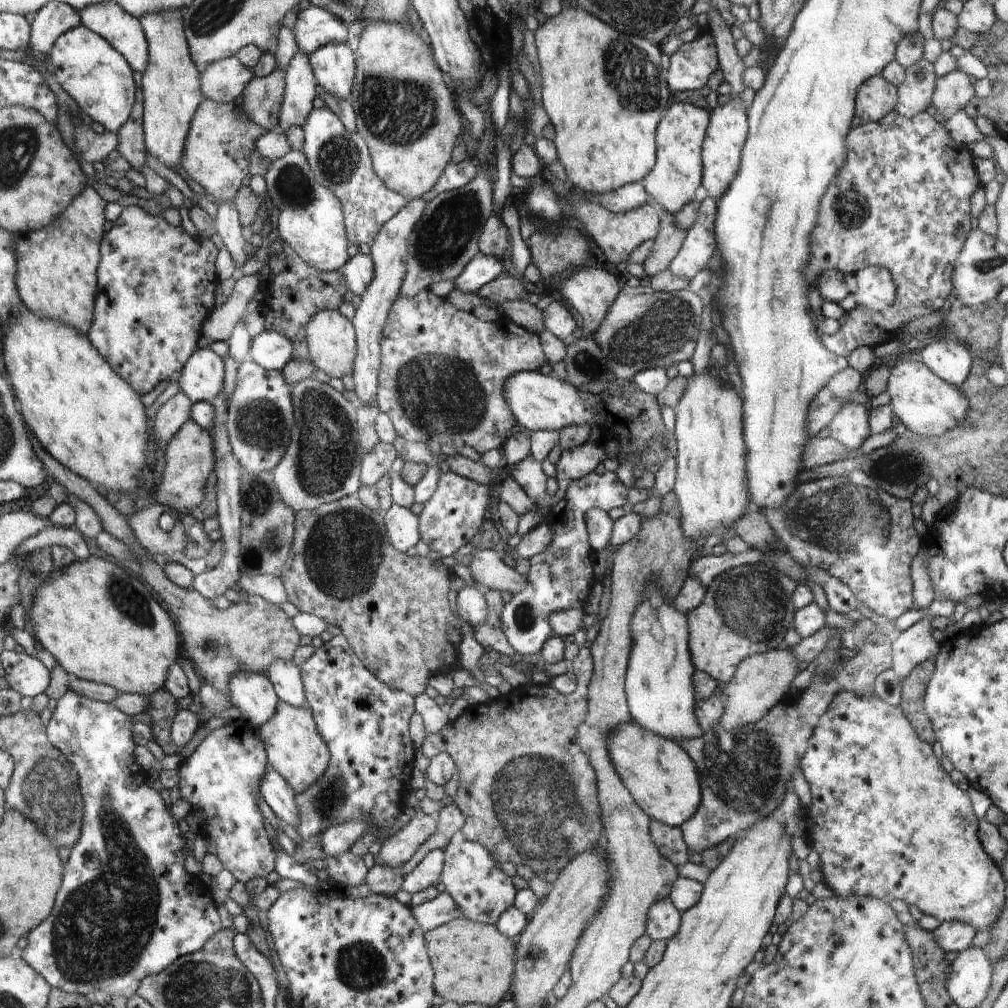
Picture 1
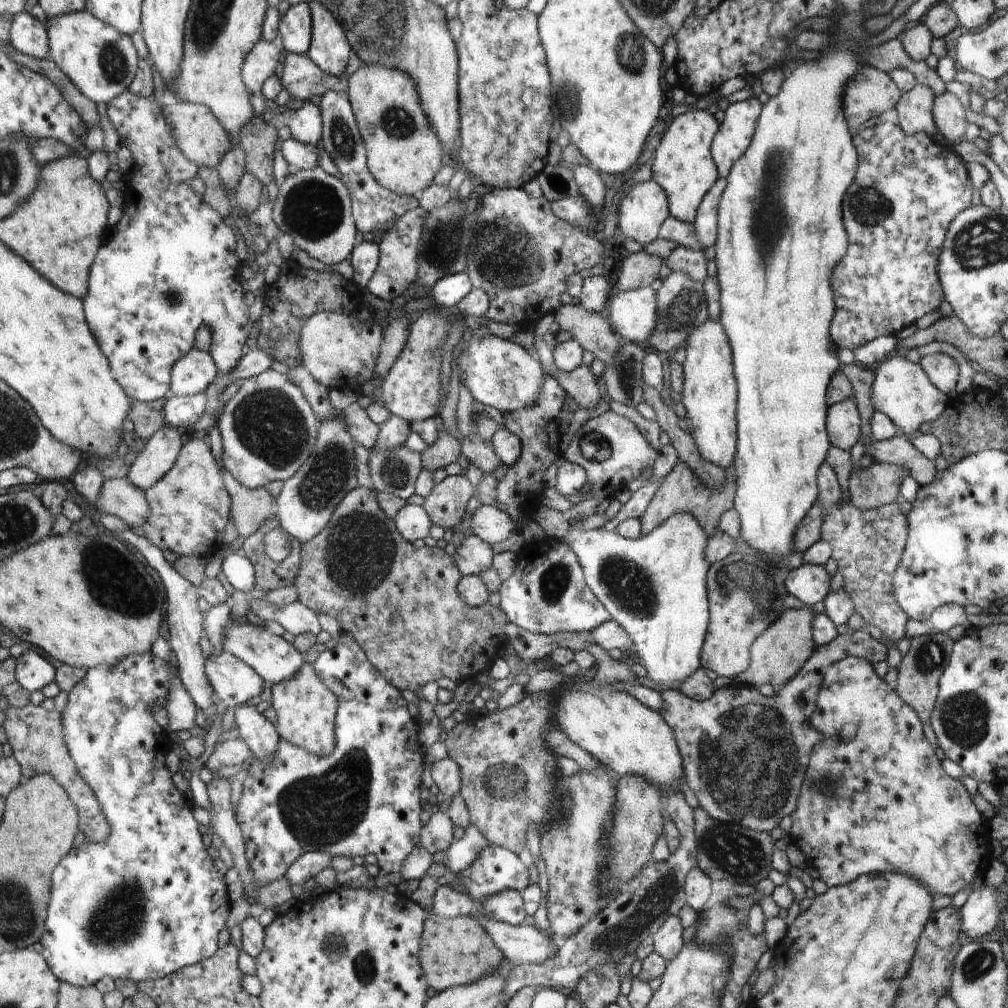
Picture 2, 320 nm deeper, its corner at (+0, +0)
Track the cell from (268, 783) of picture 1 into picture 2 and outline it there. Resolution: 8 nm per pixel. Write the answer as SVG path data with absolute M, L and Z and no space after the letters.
M238 705L234 708L234 713L240 737L250 747L253 757L271 761L279 743L275 725L270 723L256 706Z

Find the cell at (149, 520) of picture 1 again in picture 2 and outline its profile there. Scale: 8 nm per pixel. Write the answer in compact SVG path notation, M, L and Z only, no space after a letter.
M127 478L105 479L95 505L99 512L119 516L133 530L147 523L150 514L143 490Z

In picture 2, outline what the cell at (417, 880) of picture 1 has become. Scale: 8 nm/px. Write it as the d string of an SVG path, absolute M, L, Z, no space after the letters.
M472 824L465 828L465 834L460 840L454 840L453 844L446 850L447 860L444 865L452 871L462 873L470 868L480 854L492 844L482 834L482 831Z

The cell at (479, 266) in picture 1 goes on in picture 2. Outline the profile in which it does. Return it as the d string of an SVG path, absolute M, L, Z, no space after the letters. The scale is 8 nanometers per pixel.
M465 271L443 276L431 286L430 295L437 307L454 306L473 290L472 279Z

